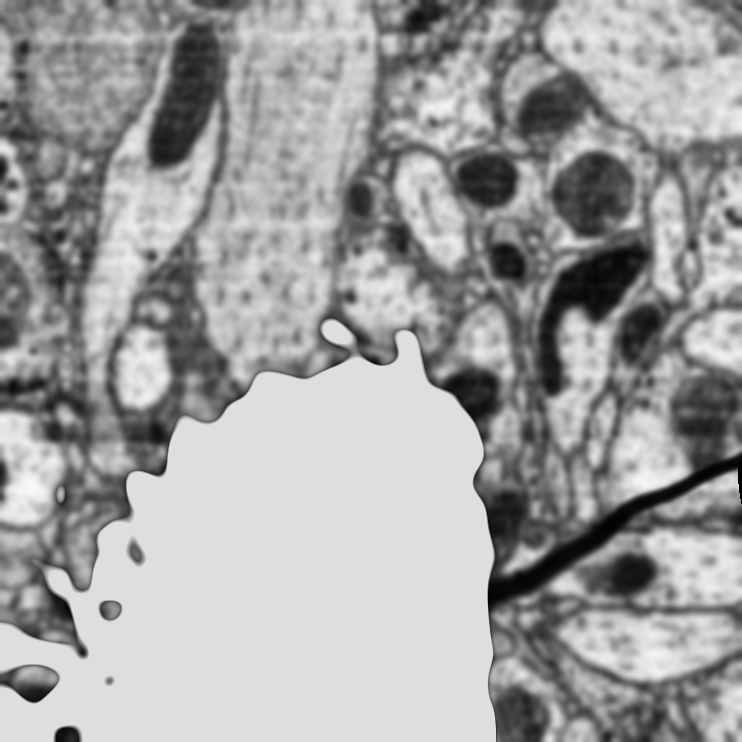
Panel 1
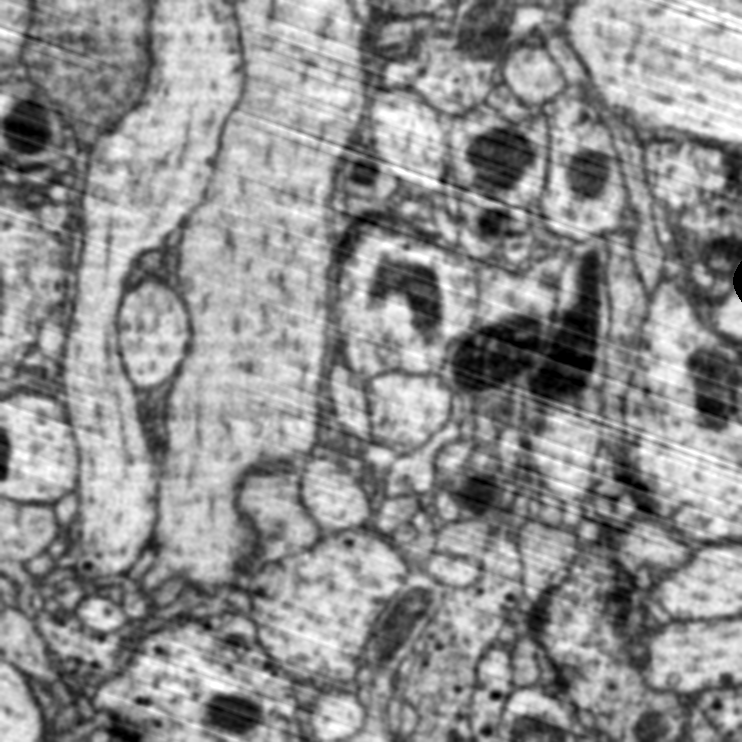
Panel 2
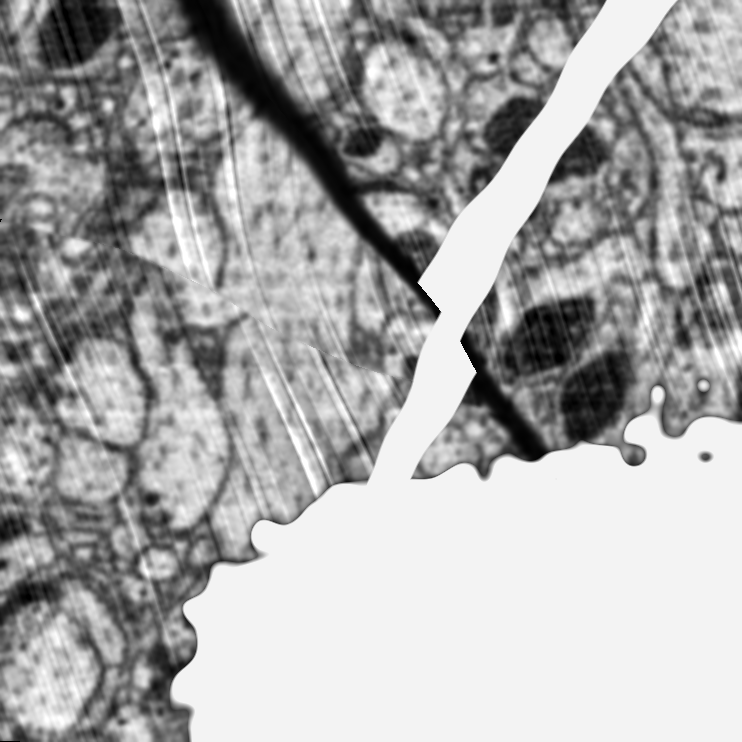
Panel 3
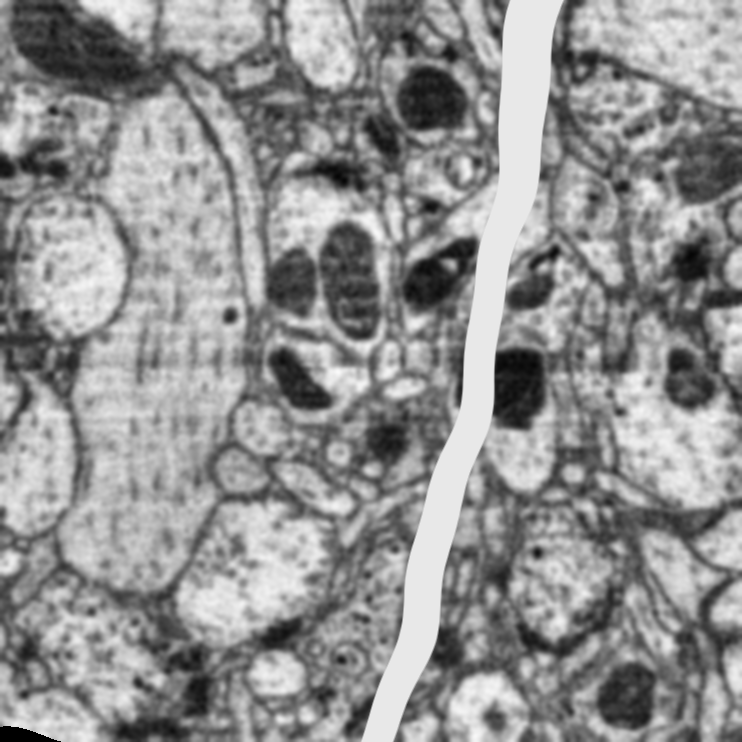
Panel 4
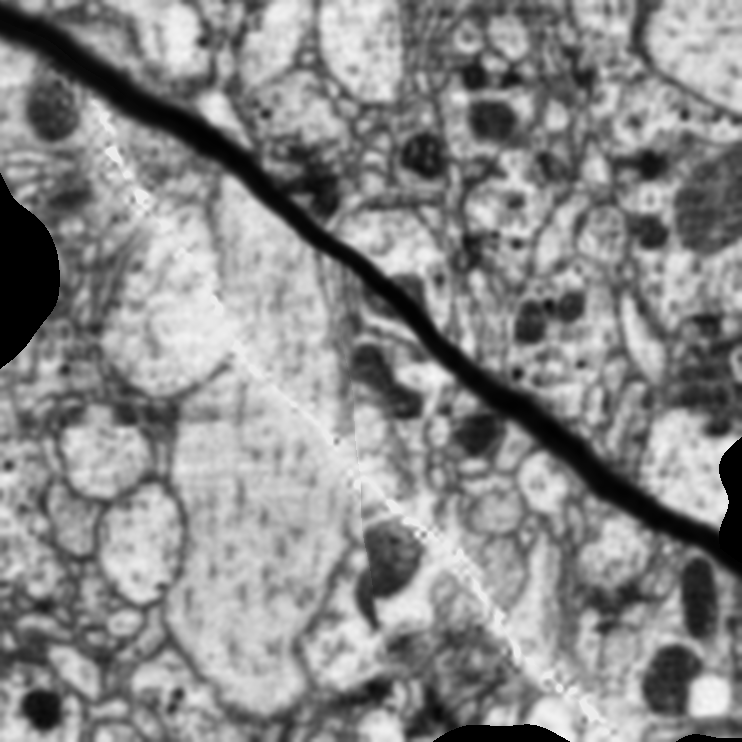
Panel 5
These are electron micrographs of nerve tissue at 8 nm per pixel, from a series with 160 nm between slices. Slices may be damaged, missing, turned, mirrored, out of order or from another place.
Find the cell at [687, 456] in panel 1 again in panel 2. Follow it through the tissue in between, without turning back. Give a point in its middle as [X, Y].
[699, 455]

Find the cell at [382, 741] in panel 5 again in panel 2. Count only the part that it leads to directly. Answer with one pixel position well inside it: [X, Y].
[339, 716]

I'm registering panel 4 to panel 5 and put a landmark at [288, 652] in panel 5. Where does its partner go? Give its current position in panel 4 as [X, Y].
[180, 594]

